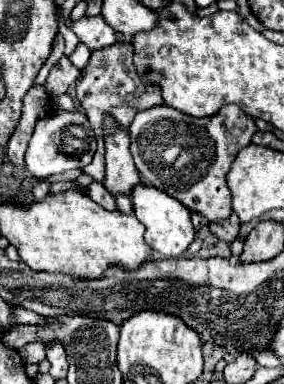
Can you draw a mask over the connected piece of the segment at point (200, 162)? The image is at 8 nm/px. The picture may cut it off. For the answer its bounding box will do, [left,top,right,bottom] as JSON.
[128,104,256,222]

